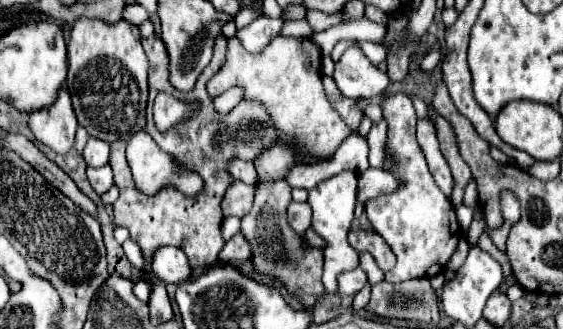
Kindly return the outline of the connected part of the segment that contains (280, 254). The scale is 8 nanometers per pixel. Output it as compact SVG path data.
M263 181L257 185L255 203L251 211L241 219L241 231L249 237L253 245L253 265L259 273L267 273L269 277L285 283L285 287L293 293L299 293L305 305L313 305L315 299L323 293L321 271L323 257L321 249L303 249L301 237L293 233L287 225L287 205L291 203L291 187L283 181Z

